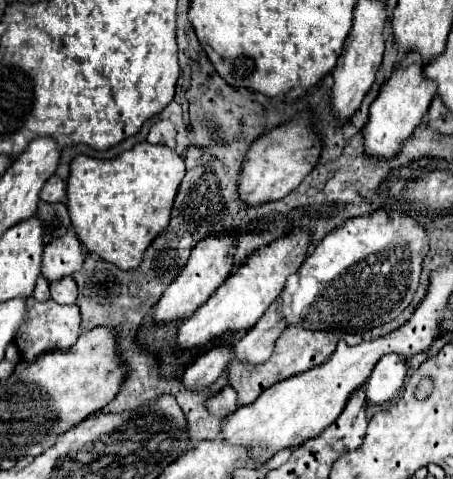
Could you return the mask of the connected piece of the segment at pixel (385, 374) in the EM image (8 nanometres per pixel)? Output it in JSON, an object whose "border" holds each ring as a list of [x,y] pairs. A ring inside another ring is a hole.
{"border":[[[397,353],[381,357],[367,381],[367,401],[369,403],[391,401],[403,387],[405,375],[407,375],[405,357]]]}

